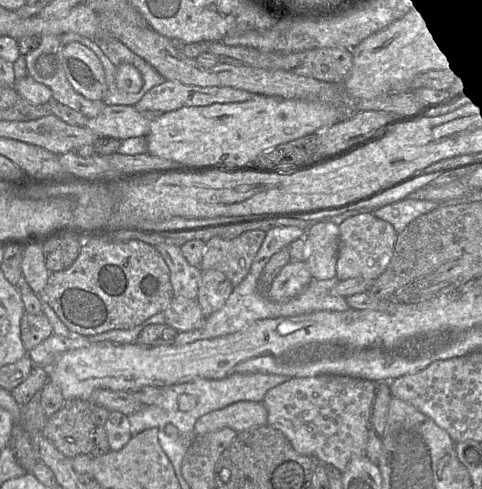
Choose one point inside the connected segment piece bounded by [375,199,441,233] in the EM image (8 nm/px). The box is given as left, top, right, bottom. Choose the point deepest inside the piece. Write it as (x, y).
(400, 214)

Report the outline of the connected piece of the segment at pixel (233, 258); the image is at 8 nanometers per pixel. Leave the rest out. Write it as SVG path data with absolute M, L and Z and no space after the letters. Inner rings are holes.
M251 230L234 239L211 239L206 242L200 269L220 271L234 287L239 285L250 272L266 234L263 230Z

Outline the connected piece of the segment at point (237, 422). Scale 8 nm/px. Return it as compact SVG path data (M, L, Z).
M240 401L201 416L194 425L194 435L199 436L222 428L231 428L237 433L267 425L267 410L262 402Z

